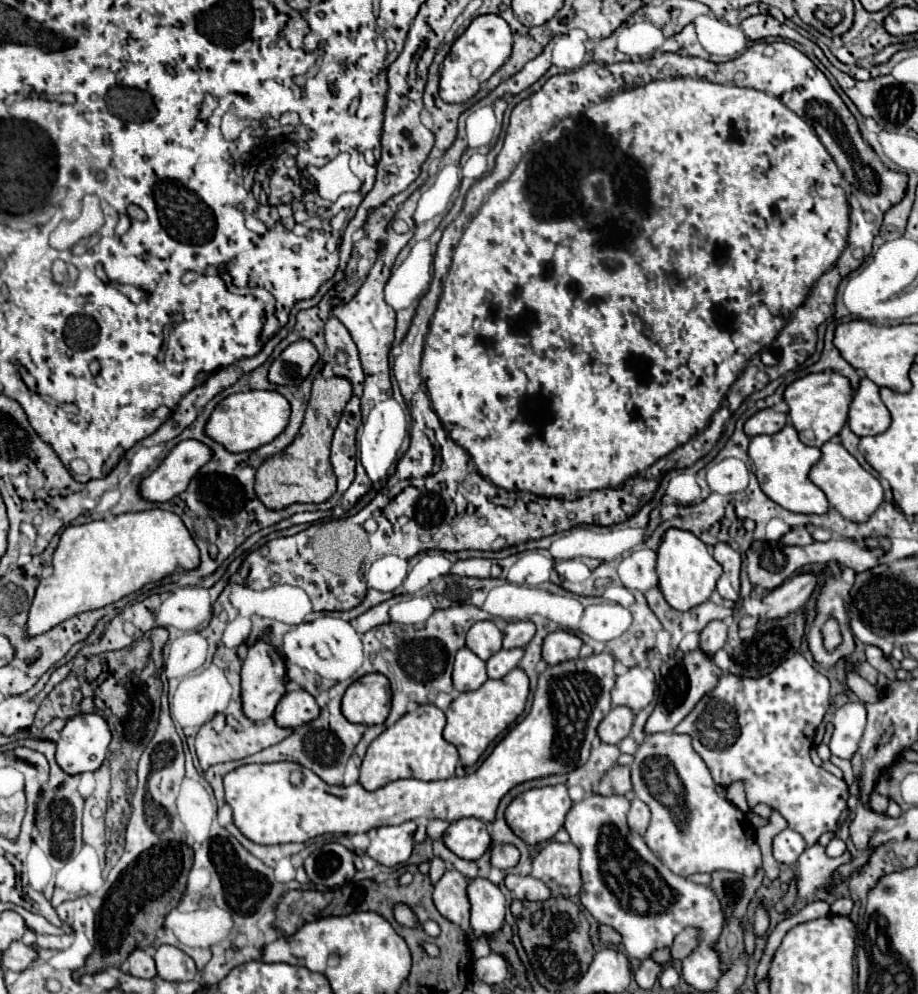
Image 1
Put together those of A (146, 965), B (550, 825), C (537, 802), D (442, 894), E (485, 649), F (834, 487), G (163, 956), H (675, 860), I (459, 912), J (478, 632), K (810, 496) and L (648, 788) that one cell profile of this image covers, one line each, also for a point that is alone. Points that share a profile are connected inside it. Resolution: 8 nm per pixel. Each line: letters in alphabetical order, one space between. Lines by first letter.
A
B C
D I
E J
F
G
H L
K

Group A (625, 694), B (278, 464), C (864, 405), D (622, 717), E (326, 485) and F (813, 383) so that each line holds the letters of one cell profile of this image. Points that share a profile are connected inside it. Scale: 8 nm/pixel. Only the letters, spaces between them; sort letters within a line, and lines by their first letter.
A
B E
C
D
F

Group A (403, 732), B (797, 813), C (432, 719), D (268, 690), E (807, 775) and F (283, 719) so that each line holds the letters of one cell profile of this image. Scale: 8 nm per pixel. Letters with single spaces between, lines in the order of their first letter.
A C
B E
D
F

